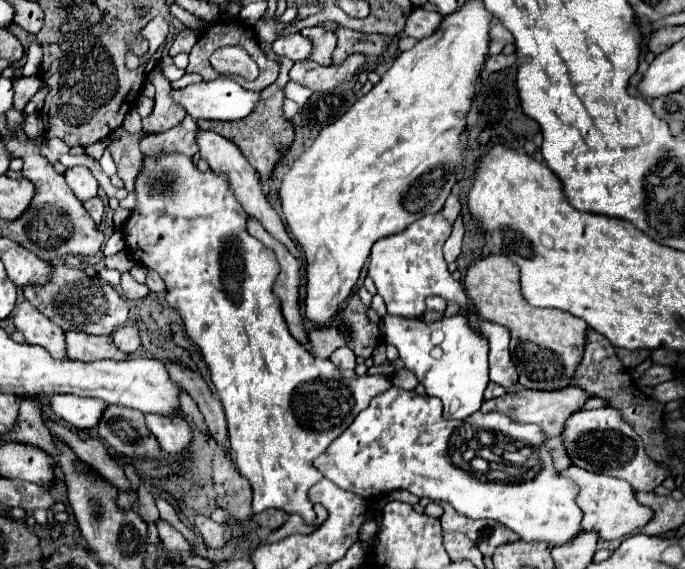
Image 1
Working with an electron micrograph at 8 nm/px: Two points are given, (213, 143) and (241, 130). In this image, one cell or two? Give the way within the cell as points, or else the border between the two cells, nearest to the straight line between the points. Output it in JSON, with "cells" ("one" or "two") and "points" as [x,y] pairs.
{"cells":"two","points":[[199,128],[212,130],[219,134],[219,136],[234,142],[243,153],[243,156],[257,169],[258,175],[260,175],[262,180]]}

